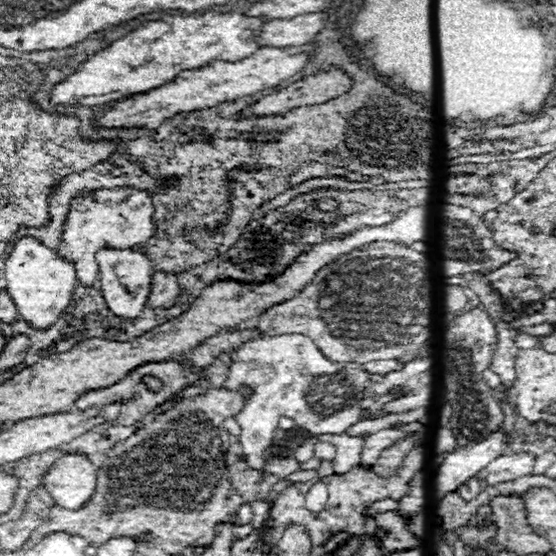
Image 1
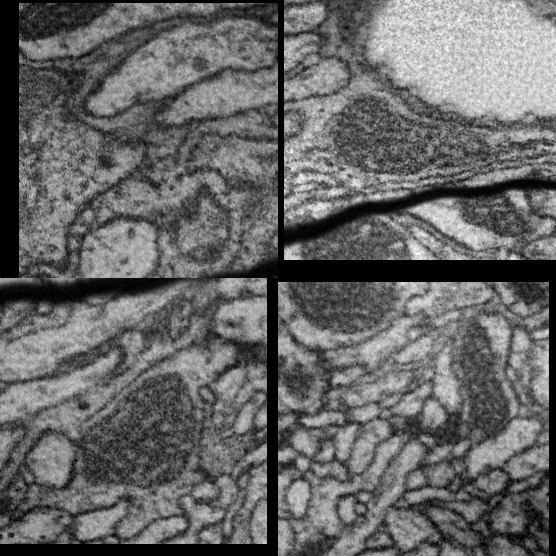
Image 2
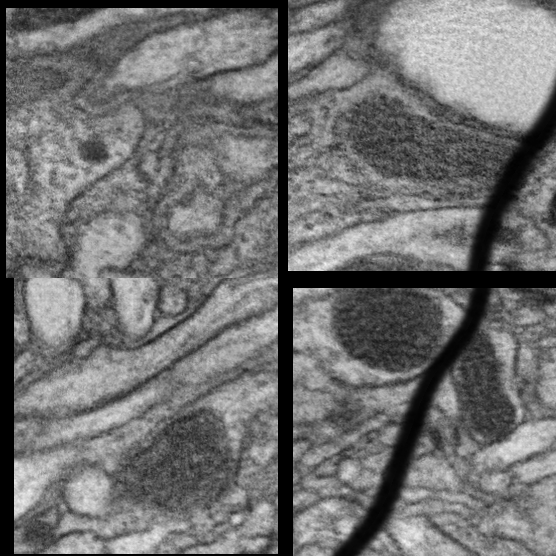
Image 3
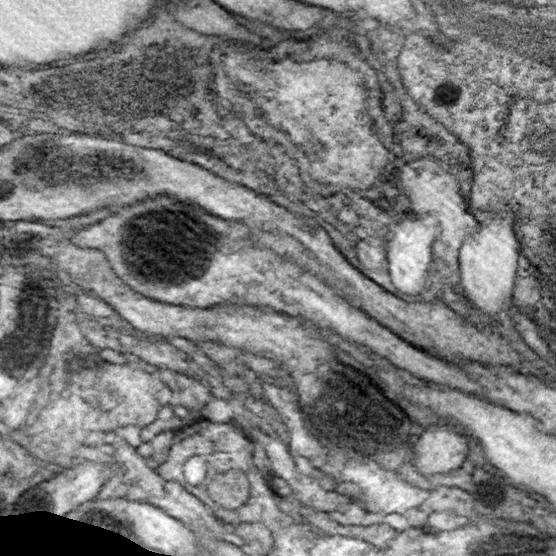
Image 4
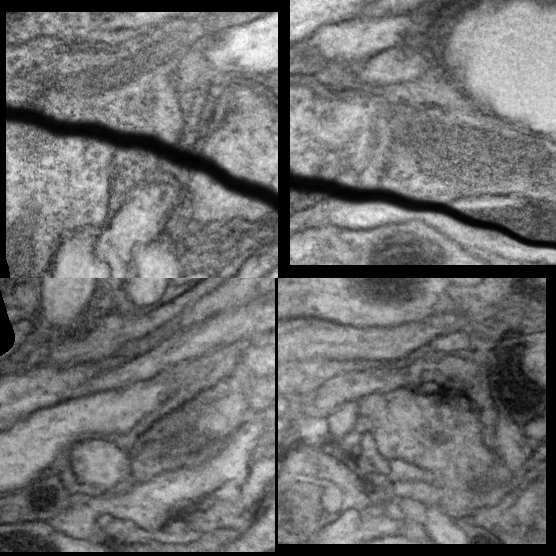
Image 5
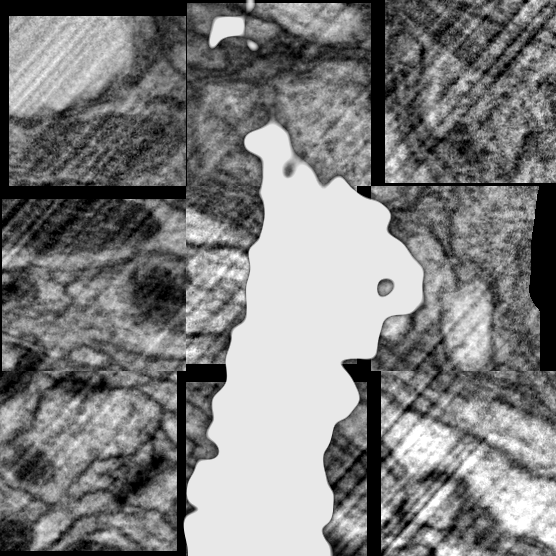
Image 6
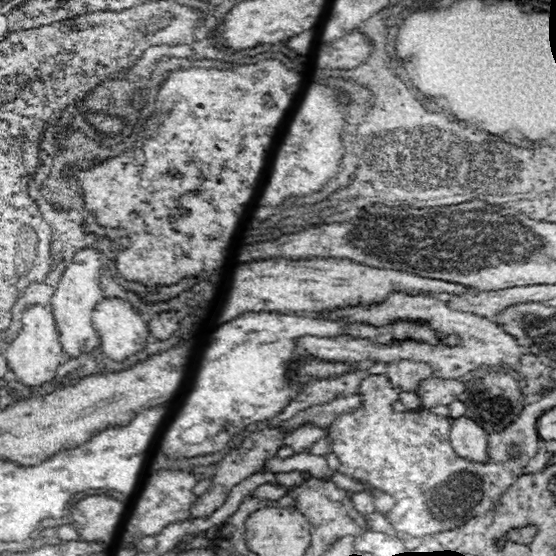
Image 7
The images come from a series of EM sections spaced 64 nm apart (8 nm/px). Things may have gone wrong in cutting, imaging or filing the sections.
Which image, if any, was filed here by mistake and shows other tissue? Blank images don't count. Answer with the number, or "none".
none

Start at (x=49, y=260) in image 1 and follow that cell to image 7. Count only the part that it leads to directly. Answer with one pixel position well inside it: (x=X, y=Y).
(x=32, y=357)

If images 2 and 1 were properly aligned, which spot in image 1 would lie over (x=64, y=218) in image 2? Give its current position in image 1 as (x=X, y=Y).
(x=52, y=194)

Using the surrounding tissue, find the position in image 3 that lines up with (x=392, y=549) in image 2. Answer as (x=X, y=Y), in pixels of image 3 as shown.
(x=391, y=548)

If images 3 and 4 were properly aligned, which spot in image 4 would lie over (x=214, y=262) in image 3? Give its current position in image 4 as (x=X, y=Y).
(x=324, y=198)

